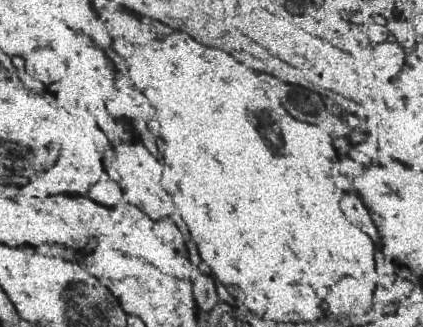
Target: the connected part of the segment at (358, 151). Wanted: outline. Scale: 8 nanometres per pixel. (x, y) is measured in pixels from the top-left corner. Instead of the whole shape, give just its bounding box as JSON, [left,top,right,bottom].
[335,139,377,167]

